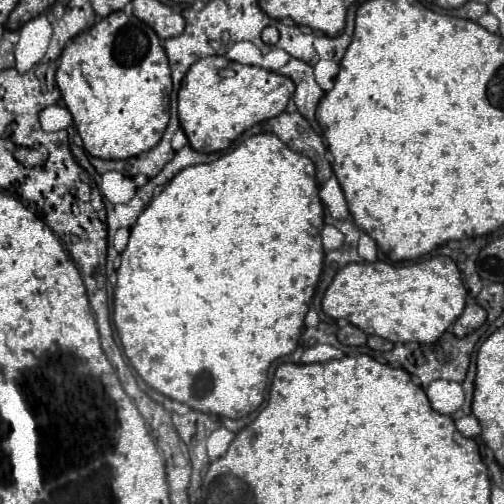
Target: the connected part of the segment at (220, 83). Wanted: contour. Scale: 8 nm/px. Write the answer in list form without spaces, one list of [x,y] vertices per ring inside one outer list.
[[[225,56],[197,60],[179,90],[179,122],[191,146],[199,152],[227,150],[255,122],[263,122],[285,110],[295,92],[293,80],[261,66],[245,66]]]

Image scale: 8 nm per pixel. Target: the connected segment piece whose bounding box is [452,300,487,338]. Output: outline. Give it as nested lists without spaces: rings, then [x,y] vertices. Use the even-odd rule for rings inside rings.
[[[475,300],[465,306],[465,312],[455,320],[452,332],[457,338],[465,338],[470,332],[477,330],[485,322],[485,318],[487,318],[487,312]]]

